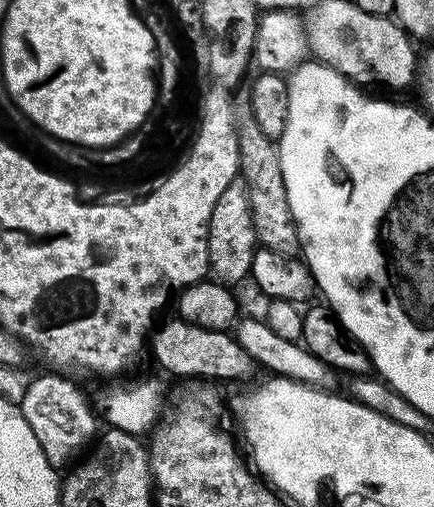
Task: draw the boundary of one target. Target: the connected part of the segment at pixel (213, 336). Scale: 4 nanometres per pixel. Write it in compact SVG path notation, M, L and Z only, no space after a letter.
M173 318L166 325L155 327L148 340L148 352L166 372L174 376L203 376L203 381L234 380L246 376L256 368L254 359L239 346L229 331L217 332L188 324L181 318Z

